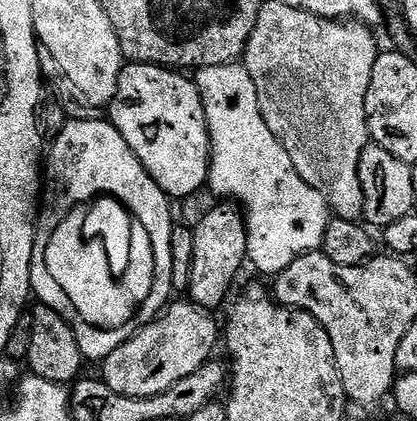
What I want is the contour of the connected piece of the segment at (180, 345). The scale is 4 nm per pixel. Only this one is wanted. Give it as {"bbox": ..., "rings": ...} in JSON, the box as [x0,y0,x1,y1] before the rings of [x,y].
{"bbox":[101,299,221,397],"rings":[[[179,299],[168,304],[163,312],[154,321],[144,325],[138,333],[133,334],[117,351],[113,351],[101,362],[101,380],[117,395],[129,395],[130,397],[148,397],[149,395],[161,395],[173,387],[173,383],[181,383],[185,375],[193,375],[202,365],[212,360],[215,344],[220,344],[221,329],[215,326],[215,321],[210,312],[200,309],[199,306],[191,304],[190,300]]]}

